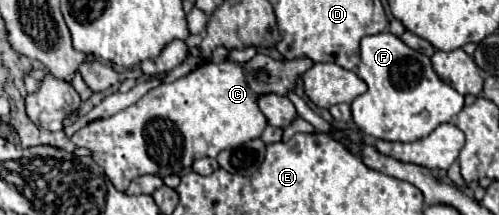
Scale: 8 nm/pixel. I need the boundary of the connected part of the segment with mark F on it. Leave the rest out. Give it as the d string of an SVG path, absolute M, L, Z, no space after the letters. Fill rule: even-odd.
M390 32L366 36L360 42L360 64L356 74L368 84L368 92L350 104L352 120L358 130L372 138L390 142L420 140L436 126L452 122L464 106L464 96L438 78L428 56L408 48Z

